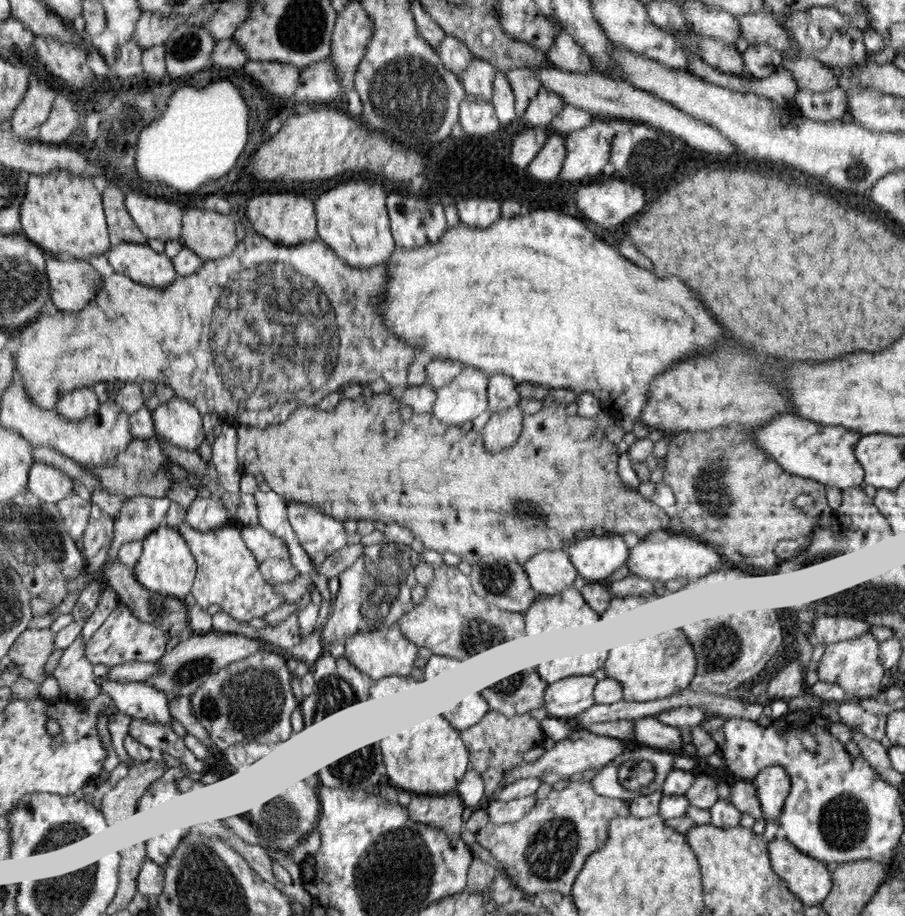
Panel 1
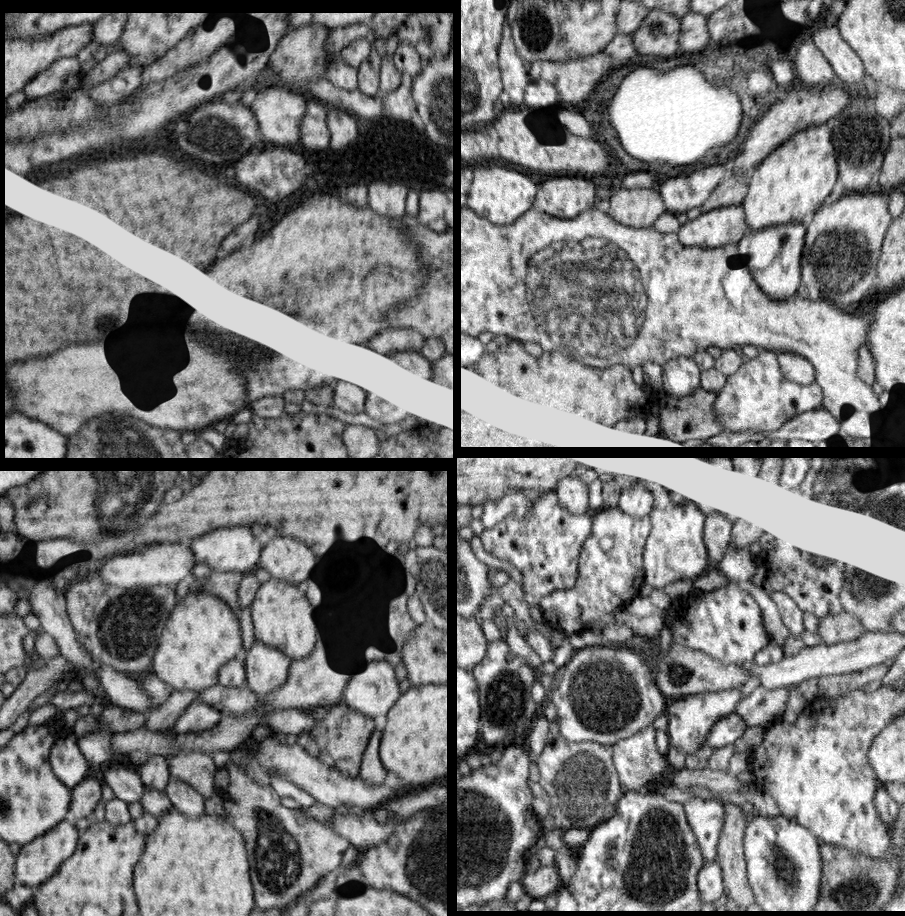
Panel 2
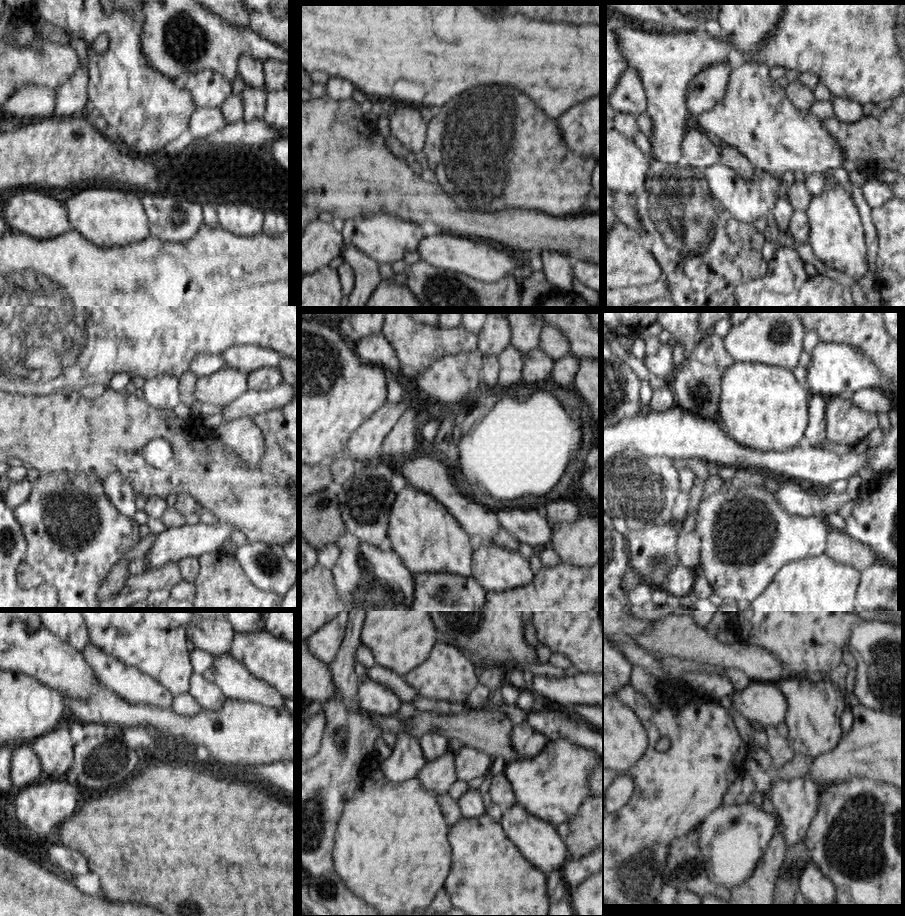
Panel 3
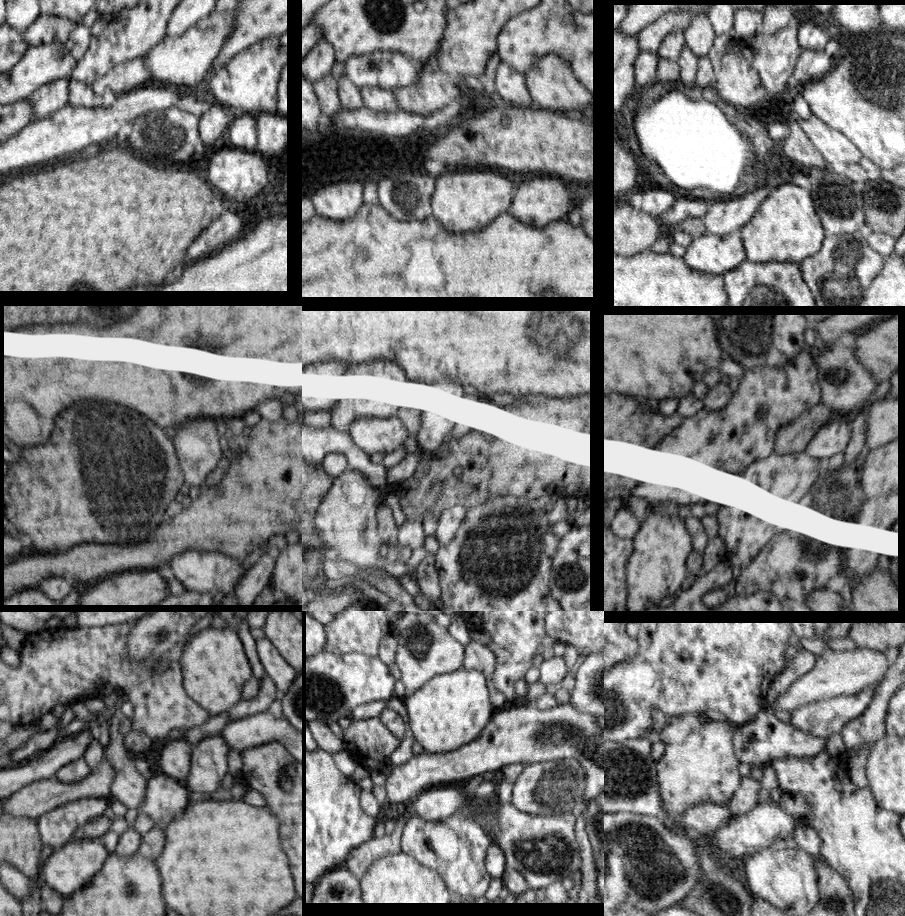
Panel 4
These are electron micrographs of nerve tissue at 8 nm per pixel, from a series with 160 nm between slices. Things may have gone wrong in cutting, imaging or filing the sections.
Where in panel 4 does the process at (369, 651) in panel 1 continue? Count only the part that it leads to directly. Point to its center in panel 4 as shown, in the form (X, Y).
(425, 651)

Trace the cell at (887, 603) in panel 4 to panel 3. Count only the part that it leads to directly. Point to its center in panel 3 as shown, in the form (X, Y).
(622, 262)

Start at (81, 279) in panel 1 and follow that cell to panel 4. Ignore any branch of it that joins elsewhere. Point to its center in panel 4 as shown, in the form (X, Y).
(760, 326)

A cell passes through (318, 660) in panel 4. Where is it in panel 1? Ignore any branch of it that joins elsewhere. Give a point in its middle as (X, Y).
(462, 707)

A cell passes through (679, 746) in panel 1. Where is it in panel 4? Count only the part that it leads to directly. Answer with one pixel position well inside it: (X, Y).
(254, 731)

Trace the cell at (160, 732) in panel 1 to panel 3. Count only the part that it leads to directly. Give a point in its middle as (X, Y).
(761, 702)

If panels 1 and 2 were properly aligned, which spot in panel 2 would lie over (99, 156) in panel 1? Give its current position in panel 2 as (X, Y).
(761, 102)

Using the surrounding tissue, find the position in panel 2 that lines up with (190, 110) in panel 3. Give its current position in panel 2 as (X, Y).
(425, 103)

